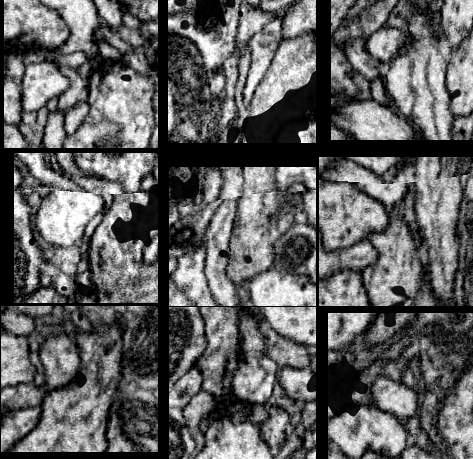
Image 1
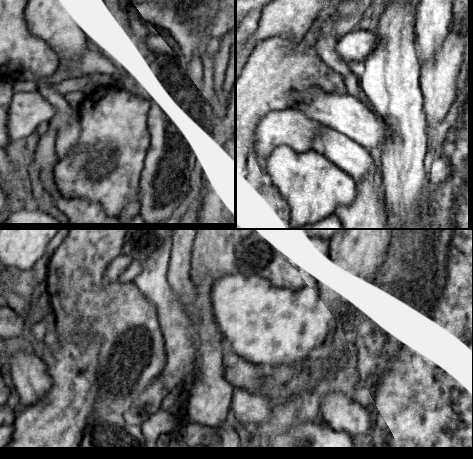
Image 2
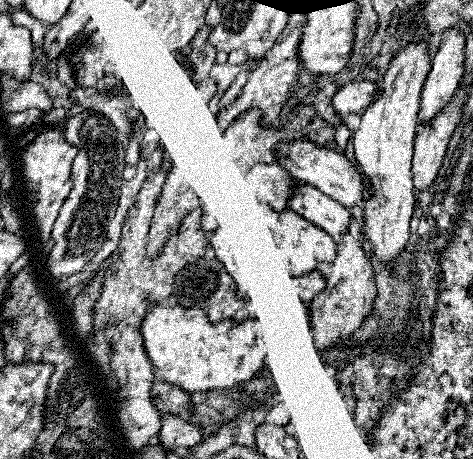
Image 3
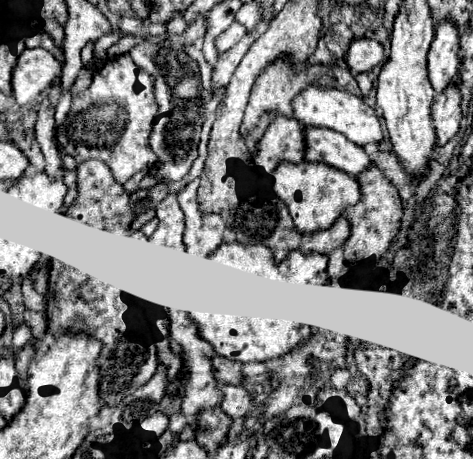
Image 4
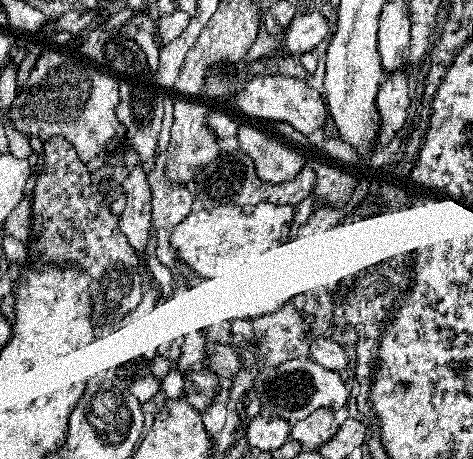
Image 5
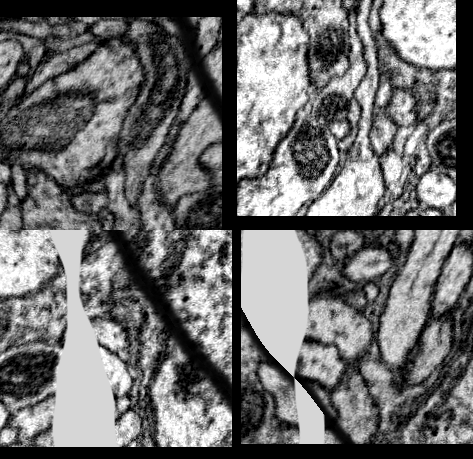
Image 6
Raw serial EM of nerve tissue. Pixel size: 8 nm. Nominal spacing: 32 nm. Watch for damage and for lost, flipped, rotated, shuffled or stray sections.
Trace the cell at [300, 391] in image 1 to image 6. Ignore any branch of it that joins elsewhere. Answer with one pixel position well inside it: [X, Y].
[402, 109]

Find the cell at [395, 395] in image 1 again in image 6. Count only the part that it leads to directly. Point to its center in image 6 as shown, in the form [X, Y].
[108, 333]

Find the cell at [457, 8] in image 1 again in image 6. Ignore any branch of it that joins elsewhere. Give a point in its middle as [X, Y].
[453, 278]

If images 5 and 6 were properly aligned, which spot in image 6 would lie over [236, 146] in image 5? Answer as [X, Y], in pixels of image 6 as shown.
[256, 382]

